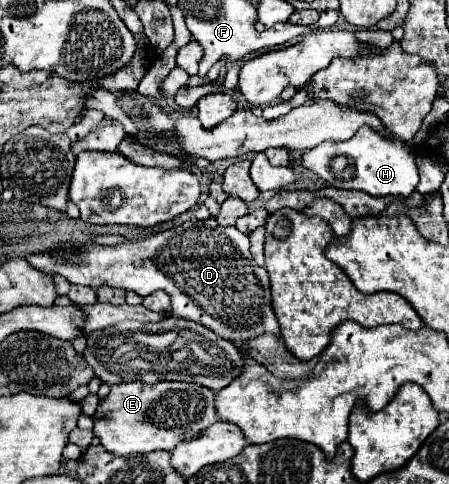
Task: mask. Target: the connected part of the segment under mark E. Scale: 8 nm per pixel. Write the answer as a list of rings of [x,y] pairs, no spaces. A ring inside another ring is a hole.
[[[127,382],[111,386],[111,392],[99,402],[93,434],[113,456],[149,454],[155,450],[171,452],[179,442],[199,436],[215,424],[215,394],[209,388],[189,382]]]

